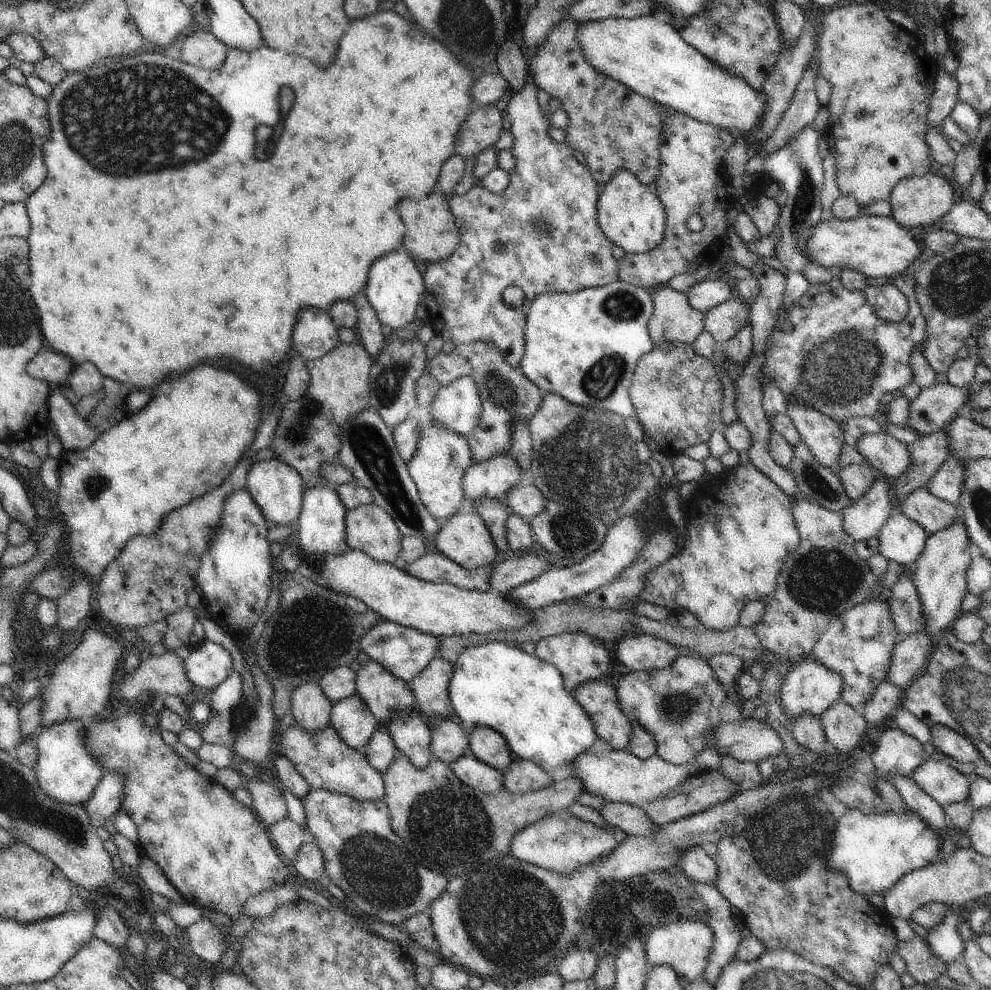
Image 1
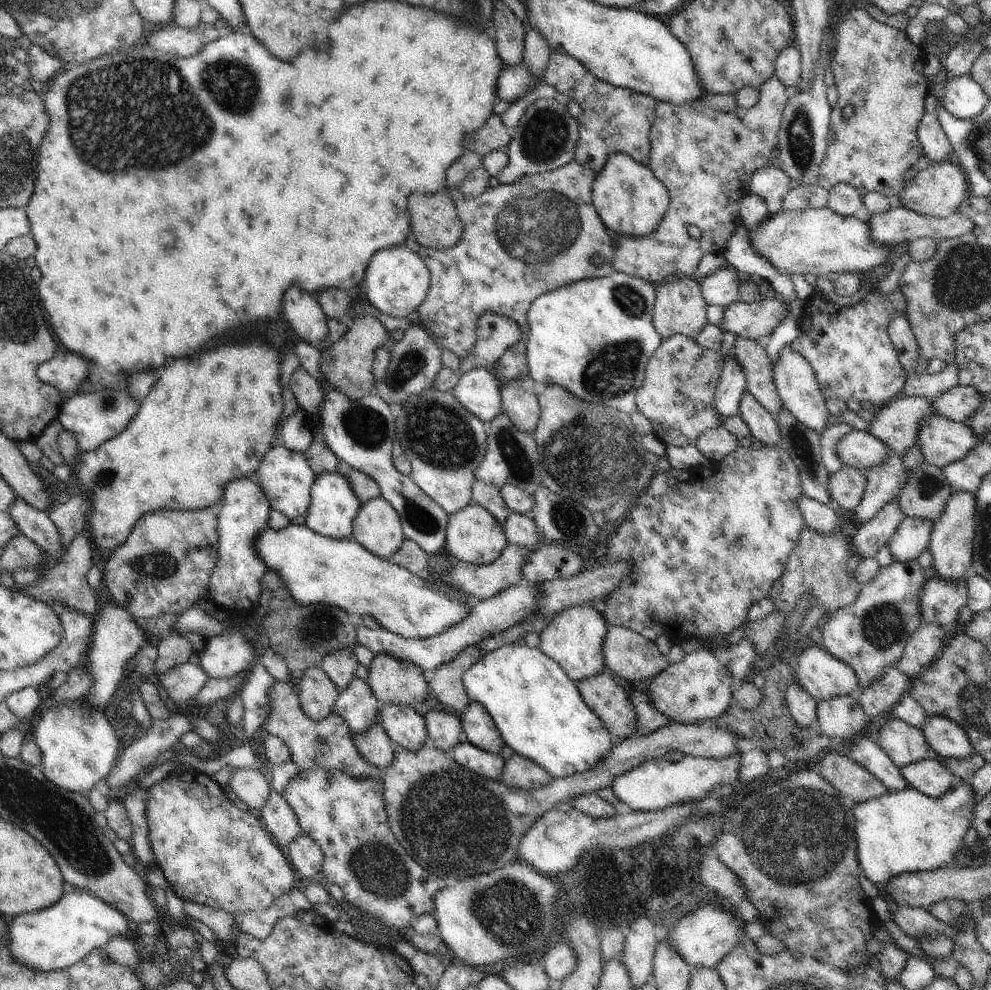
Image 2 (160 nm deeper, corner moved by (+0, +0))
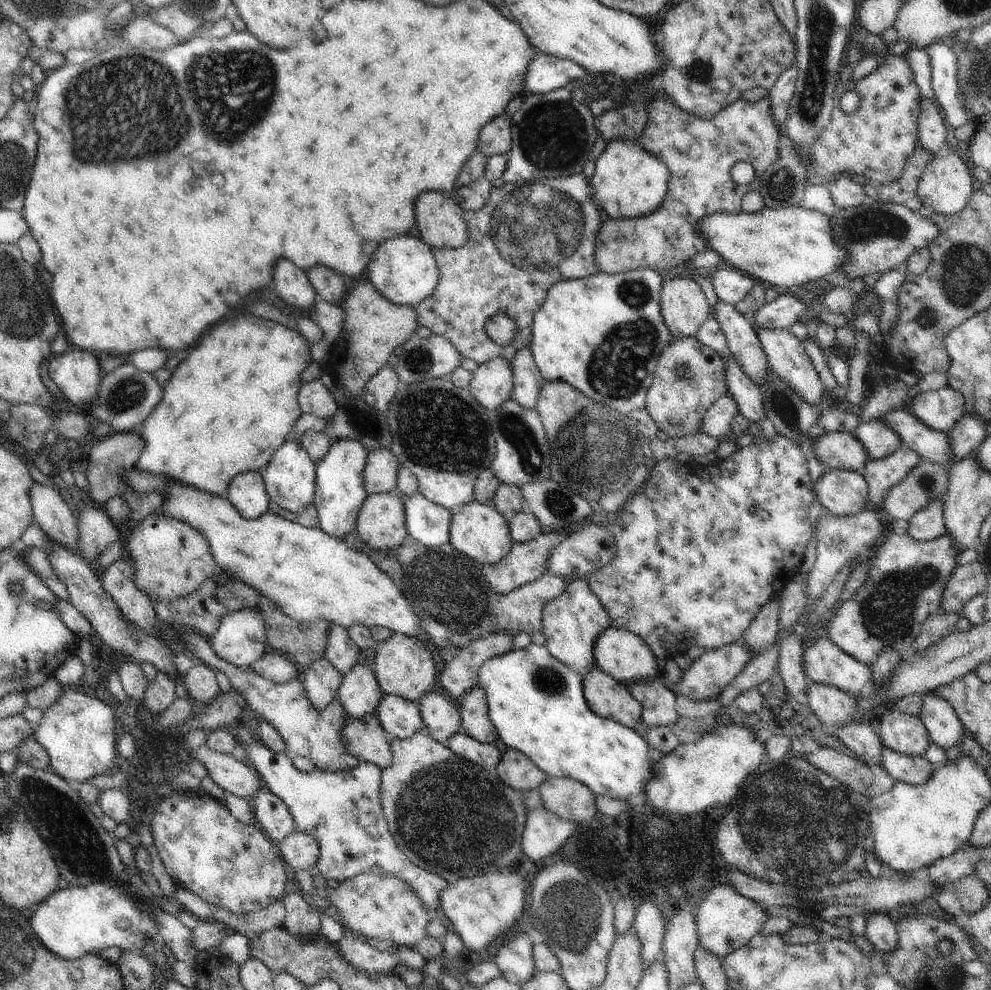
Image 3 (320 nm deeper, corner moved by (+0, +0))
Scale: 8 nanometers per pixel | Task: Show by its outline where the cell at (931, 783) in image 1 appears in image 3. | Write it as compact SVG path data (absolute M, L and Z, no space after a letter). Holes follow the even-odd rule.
M888 747L882 749L881 766L886 768L895 781L902 781L909 785L924 784L937 767L925 756L902 754Z

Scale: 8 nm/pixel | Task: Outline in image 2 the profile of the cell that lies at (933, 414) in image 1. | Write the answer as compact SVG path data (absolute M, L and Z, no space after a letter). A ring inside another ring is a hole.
M902 397L878 407L867 431L884 443L891 453L902 455L916 446L921 420L934 414L930 398Z

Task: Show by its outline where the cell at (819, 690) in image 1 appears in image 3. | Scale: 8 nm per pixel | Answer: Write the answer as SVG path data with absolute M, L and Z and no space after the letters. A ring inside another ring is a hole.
M819 638L809 642L803 651L803 669L809 682L835 686L854 697L863 697L867 694L873 673L872 666L858 662L830 638Z

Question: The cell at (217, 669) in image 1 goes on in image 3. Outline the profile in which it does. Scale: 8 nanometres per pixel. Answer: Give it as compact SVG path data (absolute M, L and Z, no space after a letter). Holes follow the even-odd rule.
M258 608L227 614L211 635L214 652L234 666L250 667L267 652L267 620Z

